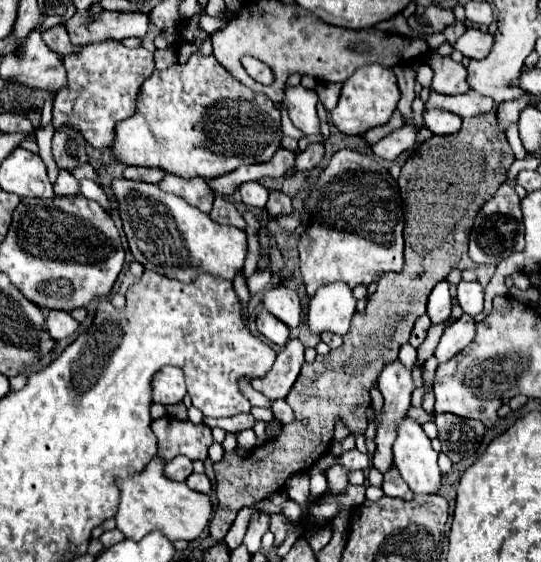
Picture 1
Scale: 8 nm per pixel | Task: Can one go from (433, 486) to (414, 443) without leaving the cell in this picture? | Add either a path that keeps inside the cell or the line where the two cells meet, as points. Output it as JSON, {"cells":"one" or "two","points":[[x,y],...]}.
{"cells":"one","points":[[427,486]]}

